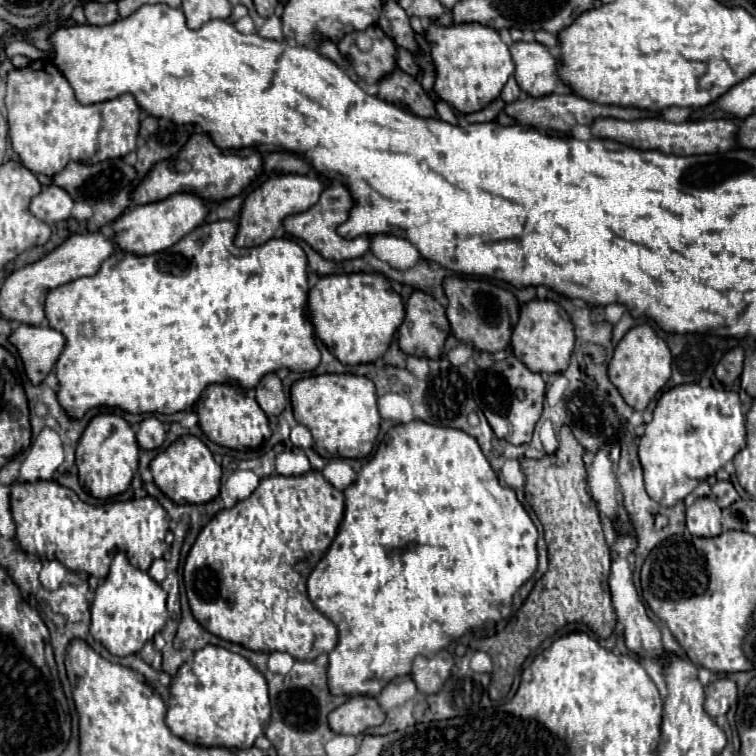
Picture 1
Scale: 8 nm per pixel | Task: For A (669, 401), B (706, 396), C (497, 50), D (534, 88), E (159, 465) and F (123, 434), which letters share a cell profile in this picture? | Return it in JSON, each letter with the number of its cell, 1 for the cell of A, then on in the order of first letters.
{"A":1,"B":1,"C":2,"D":3,"E":4,"F":5}

